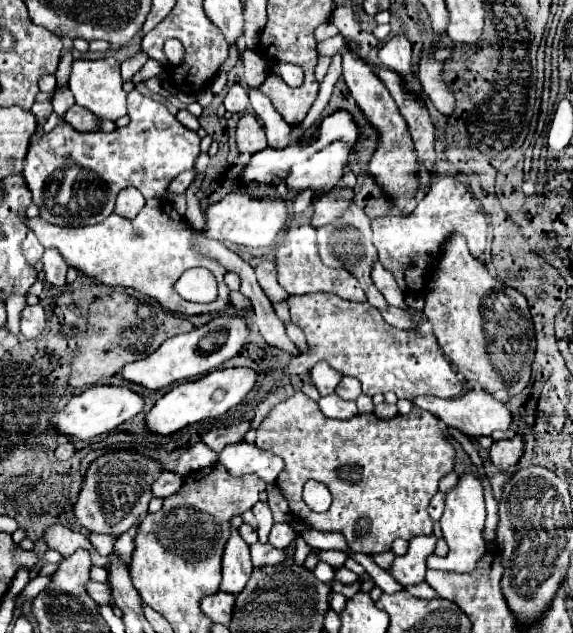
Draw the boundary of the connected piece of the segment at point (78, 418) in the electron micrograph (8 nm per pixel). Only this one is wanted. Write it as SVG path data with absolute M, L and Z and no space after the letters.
M92 385L92 387L84 389L82 393L74 395L72 401L60 413L56 413L52 417L52 425L56 427L58 433L74 435L82 441L88 441L94 435L108 433L108 431L116 429L120 423L126 423L128 419L142 413L144 403L146 403L146 399L142 393L130 391L124 385Z

